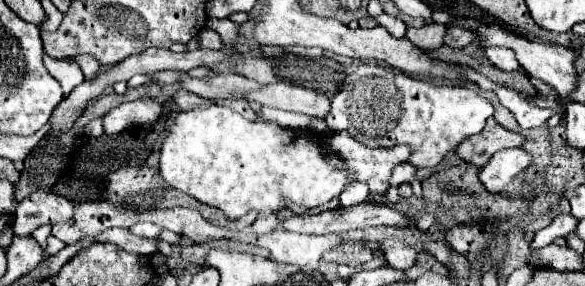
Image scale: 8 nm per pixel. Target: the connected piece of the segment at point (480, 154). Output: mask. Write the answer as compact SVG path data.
M490 117L486 121L486 127L482 129L482 133L478 135L470 135L468 139L464 139L456 153L458 157L462 157L468 163L476 163L476 167L484 167L484 163L488 163L488 159L502 149L510 149L510 147L522 147L526 143L526 139L520 133L508 131L502 125L496 123L494 117Z

